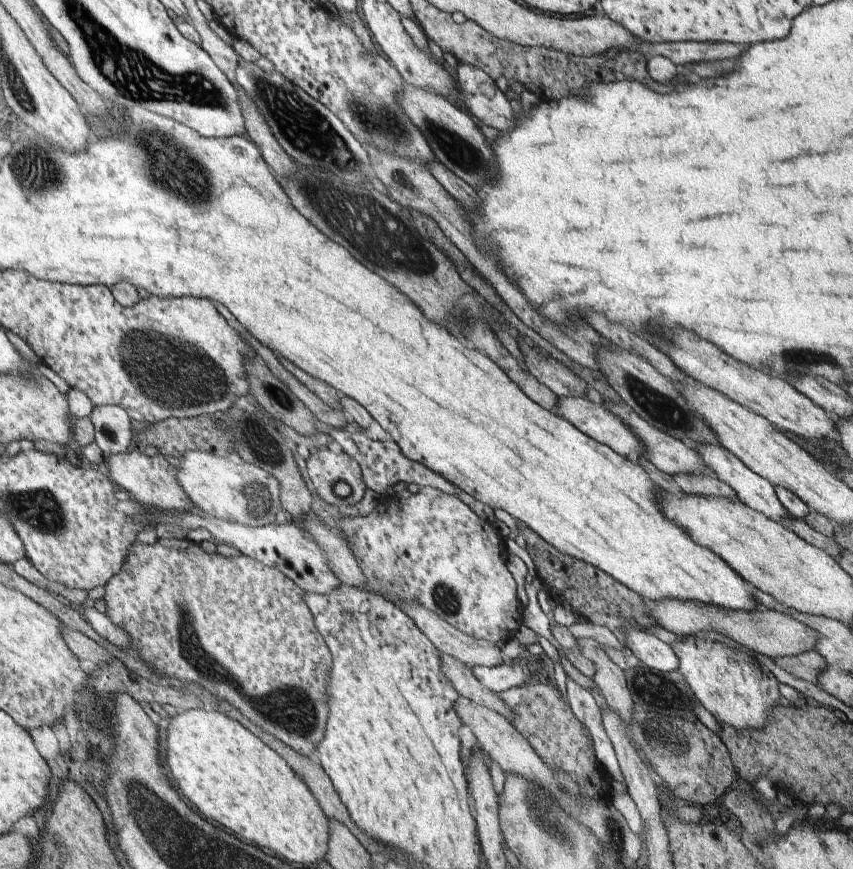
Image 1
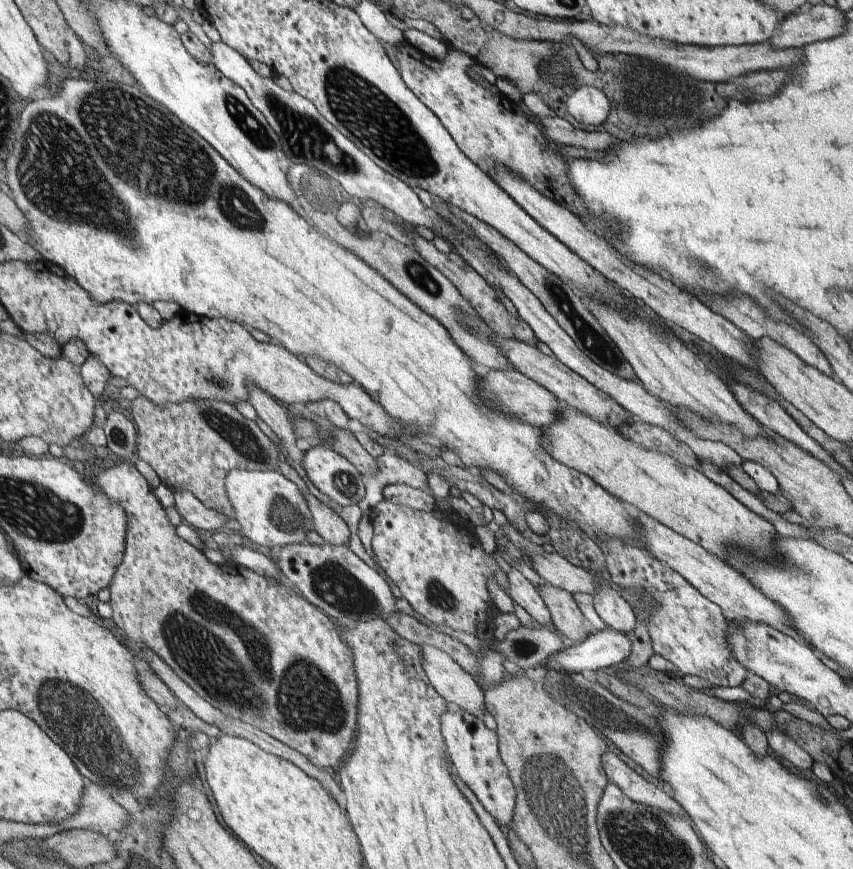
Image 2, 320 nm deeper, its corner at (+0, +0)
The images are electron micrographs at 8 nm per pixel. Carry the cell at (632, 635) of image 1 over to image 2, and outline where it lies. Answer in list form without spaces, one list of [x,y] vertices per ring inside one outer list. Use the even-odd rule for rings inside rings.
[[[604,585],[593,597],[596,612],[608,626],[626,634],[633,632],[635,612],[616,587]]]

